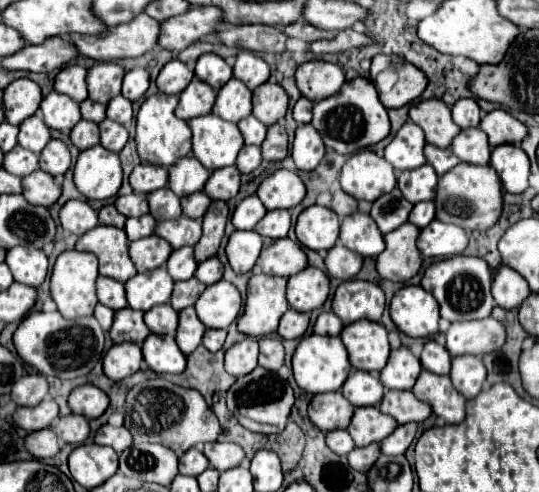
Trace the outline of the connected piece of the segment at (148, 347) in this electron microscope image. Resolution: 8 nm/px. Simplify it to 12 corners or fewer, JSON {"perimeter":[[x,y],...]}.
{"perimeter":[[150,334],[142,344],[154,372],[180,374],[186,356],[172,336]]}

